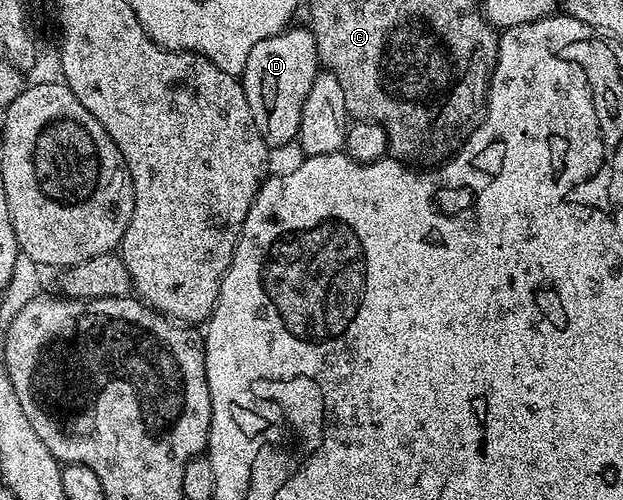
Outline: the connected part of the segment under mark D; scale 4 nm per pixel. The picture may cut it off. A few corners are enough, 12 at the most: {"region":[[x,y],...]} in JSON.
{"region":[[313,33],[257,41],[241,76],[271,149],[298,140],[321,70]]}

